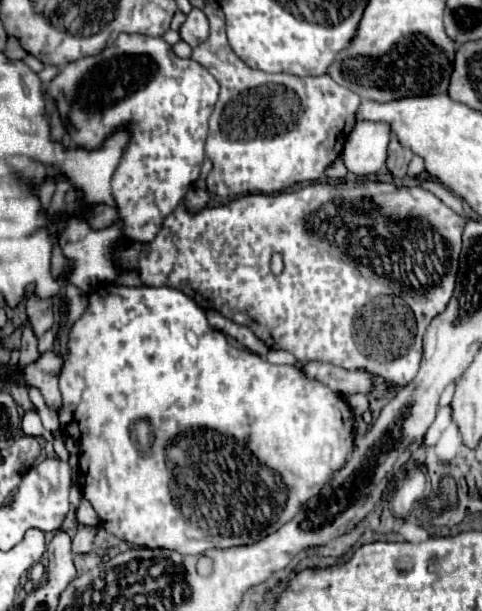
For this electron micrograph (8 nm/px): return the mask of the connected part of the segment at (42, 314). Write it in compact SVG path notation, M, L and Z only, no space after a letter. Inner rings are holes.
M27 288L27 316L29 316L29 322L31 322L31 328L35 332L35 336L43 336L49 328L53 328L53 300L39 300L31 288Z

